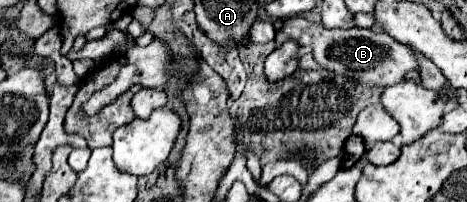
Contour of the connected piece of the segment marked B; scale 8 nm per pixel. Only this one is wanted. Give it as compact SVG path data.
M294 16L294 18L284 20L282 28L278 30L276 46L282 46L286 40L292 40L292 38L296 42L300 42L300 46L310 46L316 62L322 68L334 70L336 74L342 74L342 76L350 76L360 84L392 86L396 82L402 82L406 72L418 70L418 64L416 64L412 50L406 44L396 42L394 38L390 38L384 32L372 32L368 28L326 30L322 24L314 24L306 18Z

